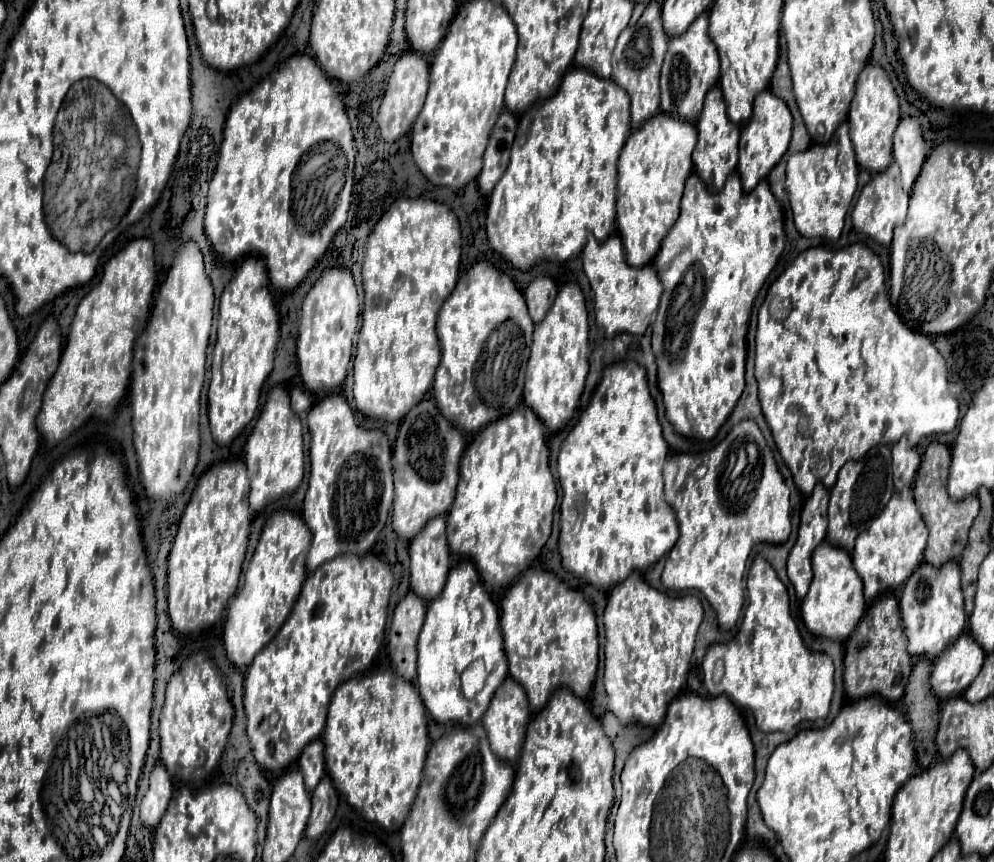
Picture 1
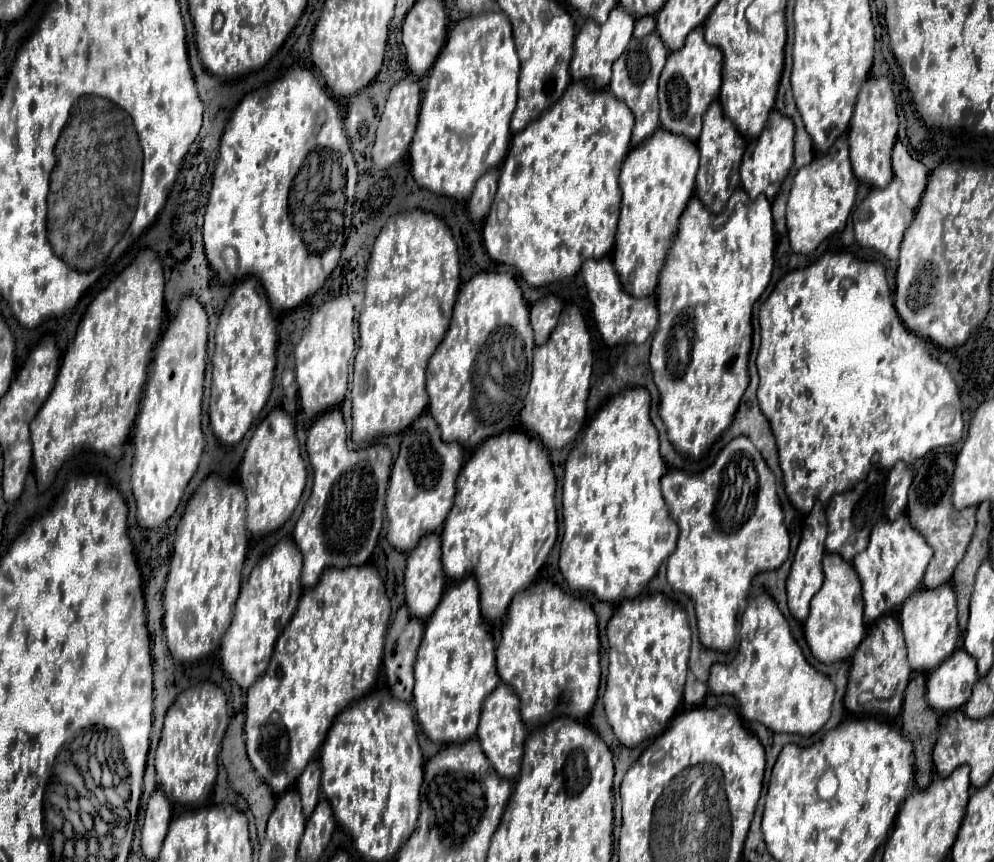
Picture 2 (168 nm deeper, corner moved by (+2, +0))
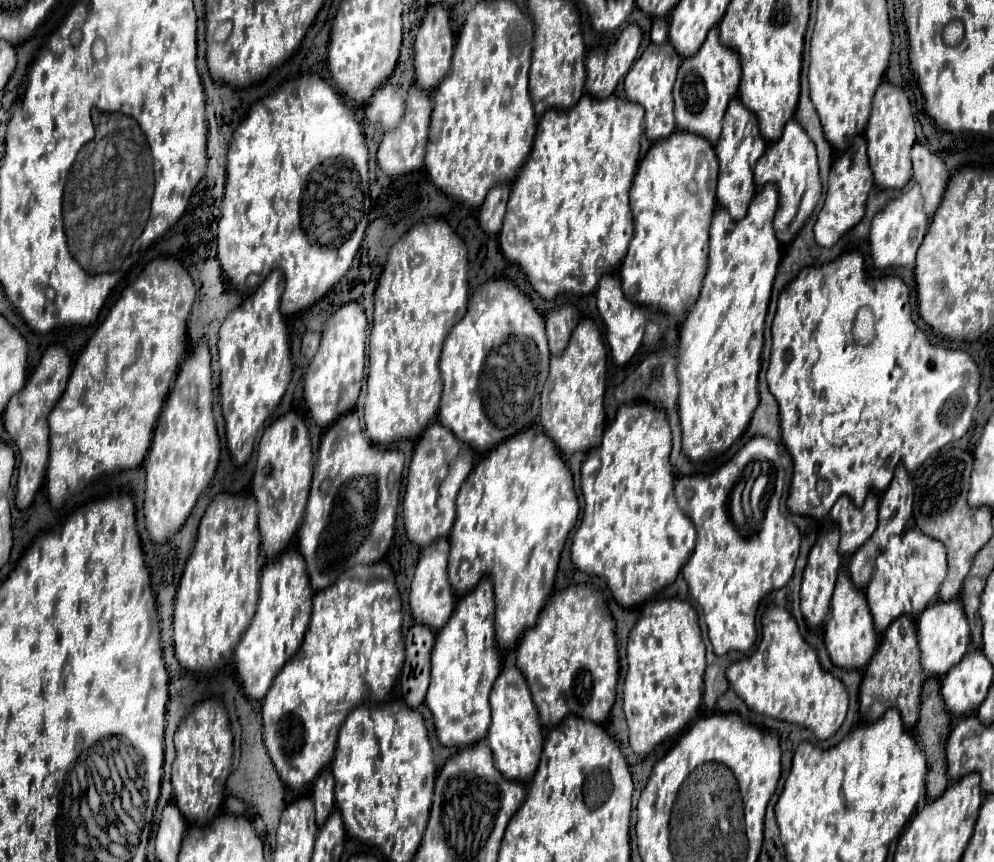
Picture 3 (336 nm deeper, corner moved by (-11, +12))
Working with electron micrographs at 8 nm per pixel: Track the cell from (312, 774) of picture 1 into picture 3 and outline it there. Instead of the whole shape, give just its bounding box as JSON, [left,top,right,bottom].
[313,768,335,826]

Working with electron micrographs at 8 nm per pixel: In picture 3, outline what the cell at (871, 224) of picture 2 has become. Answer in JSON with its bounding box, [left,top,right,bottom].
[869,184,929,268]

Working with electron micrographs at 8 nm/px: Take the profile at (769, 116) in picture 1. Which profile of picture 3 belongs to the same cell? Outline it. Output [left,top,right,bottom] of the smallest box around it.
[755,120,823,246]

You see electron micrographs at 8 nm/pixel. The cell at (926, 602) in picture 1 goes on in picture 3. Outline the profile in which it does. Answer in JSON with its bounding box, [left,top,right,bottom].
[917,600,971,678]

